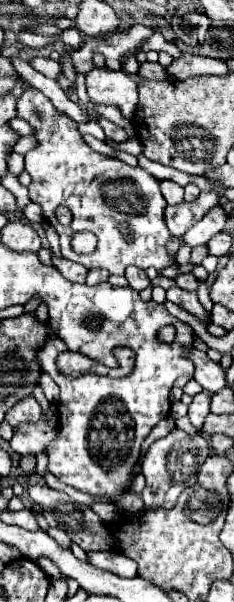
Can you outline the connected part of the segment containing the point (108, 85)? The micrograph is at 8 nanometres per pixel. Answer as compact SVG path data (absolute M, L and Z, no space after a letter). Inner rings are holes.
M93 67L87 73L87 93L91 103L119 107L125 119L133 119L133 109L137 107L137 83L125 71Z

